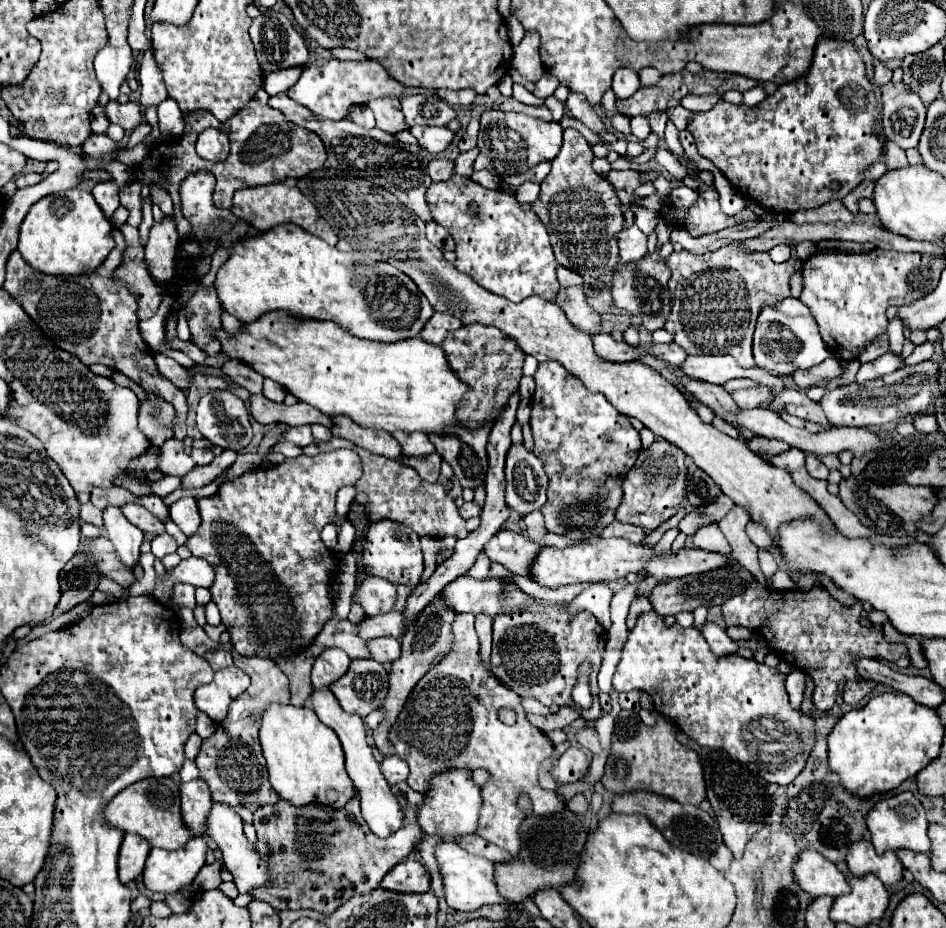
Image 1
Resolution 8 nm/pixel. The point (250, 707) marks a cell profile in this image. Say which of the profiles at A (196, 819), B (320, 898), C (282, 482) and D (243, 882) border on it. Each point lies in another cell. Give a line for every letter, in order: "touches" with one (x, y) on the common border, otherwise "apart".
A: touches (208, 787)
B: touches (267, 804)
C: touches (252, 656)
D: touches (224, 802)

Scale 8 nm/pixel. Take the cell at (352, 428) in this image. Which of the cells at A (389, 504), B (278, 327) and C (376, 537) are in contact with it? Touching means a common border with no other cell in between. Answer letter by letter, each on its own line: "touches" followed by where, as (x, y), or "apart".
A: touches (363, 448)
B: touches (362, 425)
C: apart

